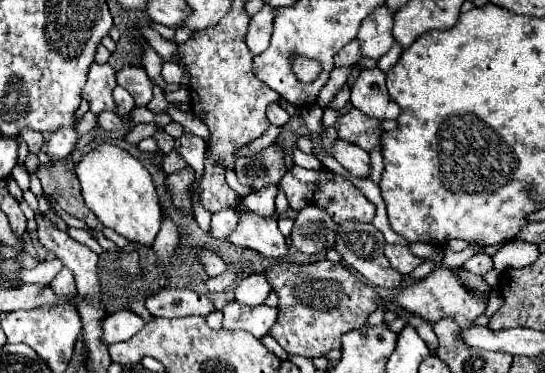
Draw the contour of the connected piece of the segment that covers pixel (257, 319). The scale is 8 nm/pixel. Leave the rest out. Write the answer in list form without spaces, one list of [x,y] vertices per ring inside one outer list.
[[[228,302],[222,308],[222,314],[226,330],[244,330],[250,332],[254,338],[262,338],[276,322],[278,308],[270,308],[266,304],[244,306],[240,302]]]

